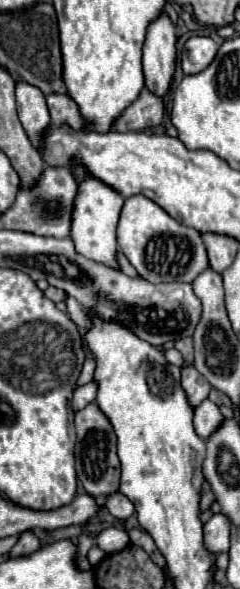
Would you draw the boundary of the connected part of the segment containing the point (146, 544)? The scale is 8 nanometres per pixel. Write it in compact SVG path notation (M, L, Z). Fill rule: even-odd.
M131 529L129 531L129 539L131 539L131 543L133 545L137 545L137 547L141 547L159 567L165 567L165 557L161 555L161 551L157 549L157 545L155 545L155 541L151 539L151 535L147 533L147 531L141 531L141 529Z

